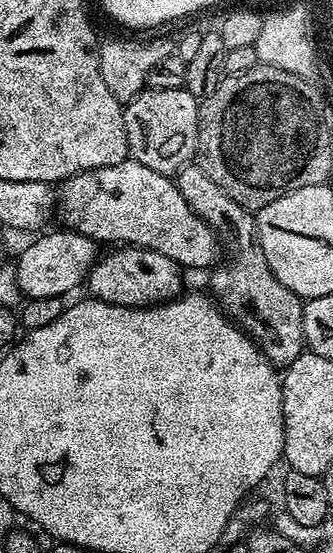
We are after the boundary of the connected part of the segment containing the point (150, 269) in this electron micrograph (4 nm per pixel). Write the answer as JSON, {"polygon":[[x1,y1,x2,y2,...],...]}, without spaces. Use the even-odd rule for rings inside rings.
{"polygon":[[114,246,109,250,103,251,98,259,94,261,93,266,90,267,90,273,86,275,84,284,87,289,90,287,89,295,95,300,103,300,109,304,119,304,120,306,128,306,129,308,149,308,151,304,165,304,166,301,177,300,179,296,183,295,182,275,184,275,183,269,176,262,172,262,172,258,168,258,156,250,152,250,151,248,136,248,133,246]]}

